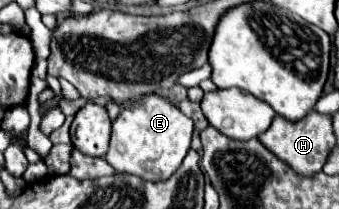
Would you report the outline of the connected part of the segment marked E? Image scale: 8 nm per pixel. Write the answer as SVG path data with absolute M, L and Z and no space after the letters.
M149 94L137 100L133 106L121 110L113 122L111 146L105 160L115 168L115 172L129 172L151 182L167 180L181 166L191 146L191 136L193 120L169 100L157 94Z

